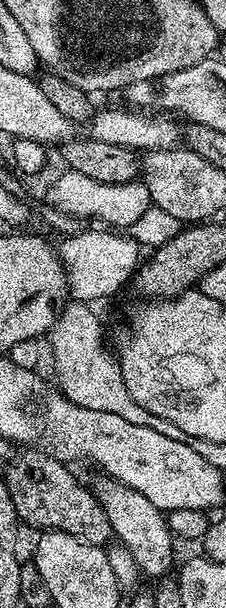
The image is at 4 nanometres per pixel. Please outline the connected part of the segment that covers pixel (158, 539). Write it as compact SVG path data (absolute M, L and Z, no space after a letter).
M100 477L94 486L96 500L106 509L106 517L110 517L113 536L130 549L134 561L138 561L138 569L141 576L159 580L172 567L172 543L174 536L170 528L165 512L160 511L147 497L142 497L138 489L130 489L122 485L117 479Z

